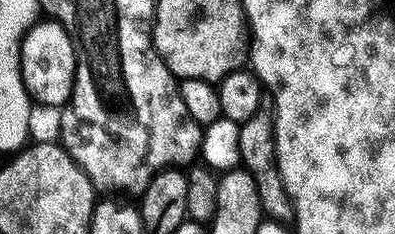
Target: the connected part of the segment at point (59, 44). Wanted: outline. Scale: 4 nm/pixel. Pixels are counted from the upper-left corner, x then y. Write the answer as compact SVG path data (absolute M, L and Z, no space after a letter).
M54 18L40 19L21 42L21 74L27 93L36 105L48 104L56 110L62 109L73 94L75 71L79 65L79 54L75 37L64 24Z

